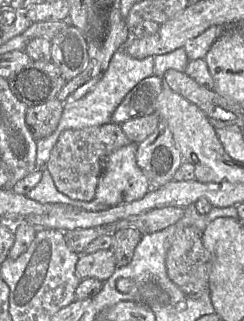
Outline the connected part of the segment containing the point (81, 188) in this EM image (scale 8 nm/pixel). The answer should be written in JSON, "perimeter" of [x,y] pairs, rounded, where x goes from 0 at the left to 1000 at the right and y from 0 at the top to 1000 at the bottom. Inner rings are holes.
{"perimeter":[[[459,380],[340,402],[275,402],[246,417],[189,520],[250,601],[291,620],[373,626],[447,483],[533,442],[496,393]]]}

